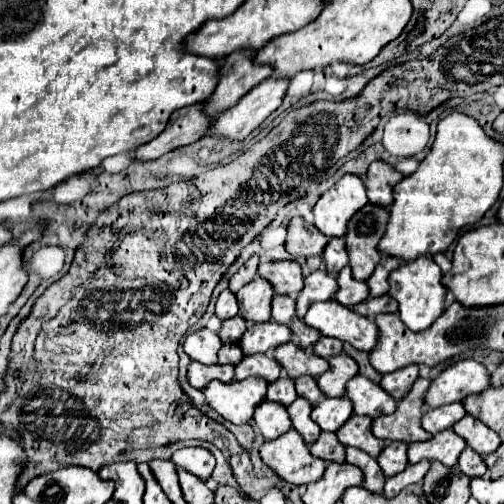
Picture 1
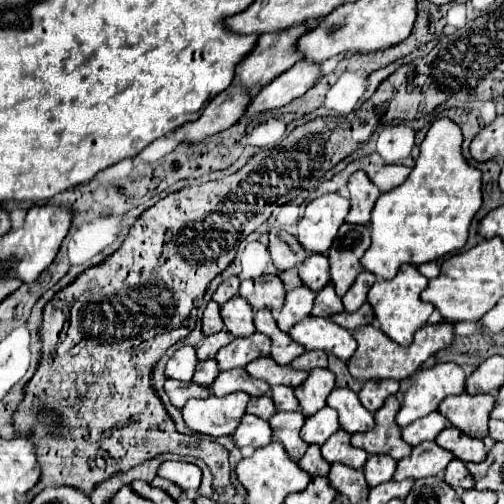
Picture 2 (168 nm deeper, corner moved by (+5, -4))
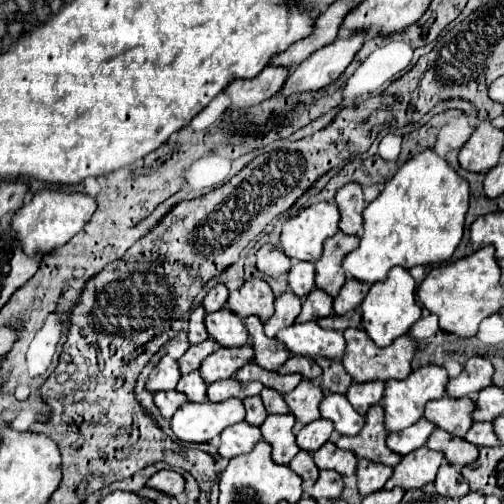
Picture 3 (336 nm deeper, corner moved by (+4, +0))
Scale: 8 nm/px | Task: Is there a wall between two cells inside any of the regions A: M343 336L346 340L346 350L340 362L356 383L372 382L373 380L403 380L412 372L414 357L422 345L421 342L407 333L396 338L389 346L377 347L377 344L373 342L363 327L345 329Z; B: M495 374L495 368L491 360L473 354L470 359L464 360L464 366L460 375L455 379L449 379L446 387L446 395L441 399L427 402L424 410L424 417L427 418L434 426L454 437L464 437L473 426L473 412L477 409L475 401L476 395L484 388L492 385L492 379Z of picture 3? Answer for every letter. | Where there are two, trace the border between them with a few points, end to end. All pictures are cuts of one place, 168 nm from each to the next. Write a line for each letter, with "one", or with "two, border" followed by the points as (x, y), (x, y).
A: one
B: two, border (446, 395), (452, 397), (471, 396), (474, 398)

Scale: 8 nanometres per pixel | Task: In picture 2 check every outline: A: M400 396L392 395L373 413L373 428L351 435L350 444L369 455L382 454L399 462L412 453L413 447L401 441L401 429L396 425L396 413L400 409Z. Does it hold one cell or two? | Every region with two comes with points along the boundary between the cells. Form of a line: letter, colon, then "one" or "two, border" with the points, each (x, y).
A: one

